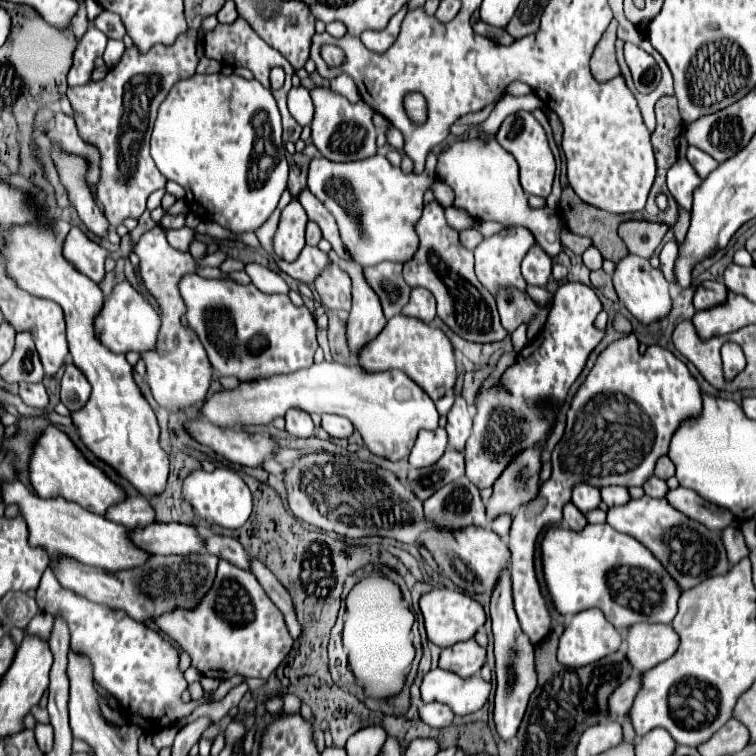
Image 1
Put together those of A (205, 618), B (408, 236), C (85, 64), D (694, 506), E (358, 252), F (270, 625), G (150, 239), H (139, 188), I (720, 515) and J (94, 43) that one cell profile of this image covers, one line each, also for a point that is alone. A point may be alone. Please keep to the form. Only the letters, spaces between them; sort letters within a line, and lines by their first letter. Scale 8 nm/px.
A F
B E
C J
D I
G
H

